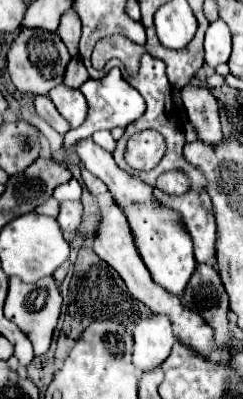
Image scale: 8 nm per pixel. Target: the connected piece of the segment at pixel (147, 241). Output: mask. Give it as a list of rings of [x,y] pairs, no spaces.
[[[91,137],[79,139],[75,145],[75,151],[77,151],[79,159],[83,161],[85,169],[89,169],[93,175],[97,175],[109,187],[113,199],[123,209],[123,213],[131,225],[135,245],[143,257],[143,263],[147,265],[153,281],[157,285],[161,285],[163,289],[171,291],[173,295],[183,297],[183,291],[195,271],[195,257],[193,257],[193,243],[181,223],[181,217],[175,211],[157,205],[153,199],[153,193],[151,193],[153,189],[147,183],[143,183],[141,179],[119,169],[117,163],[113,161],[113,155],[109,155],[101,147],[97,147]]]

